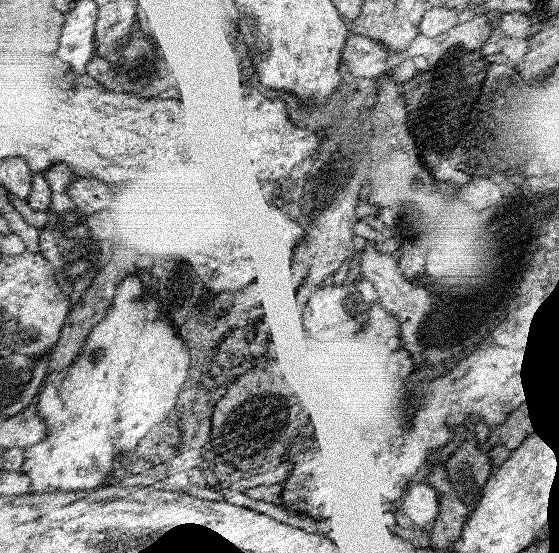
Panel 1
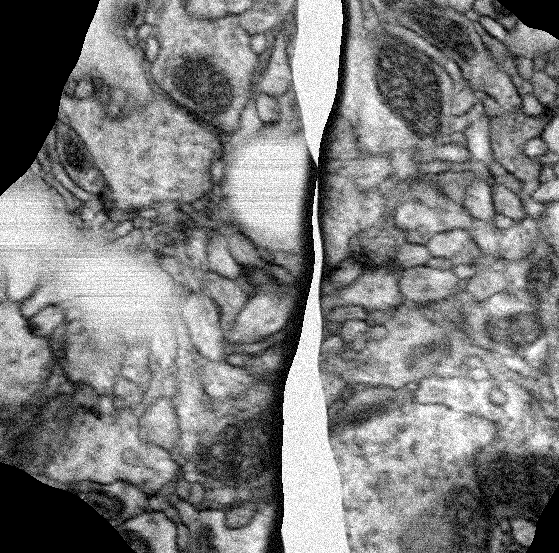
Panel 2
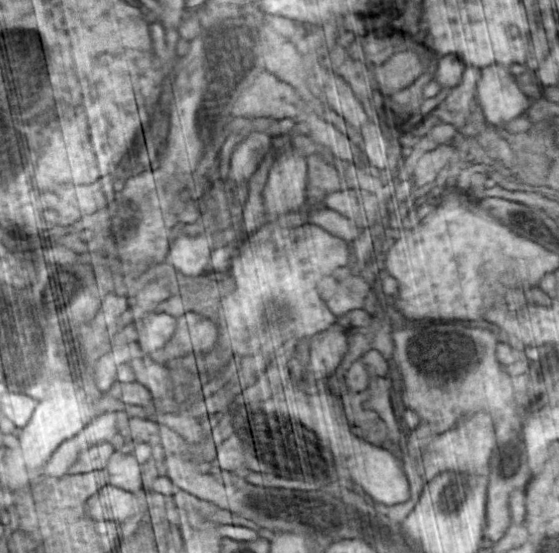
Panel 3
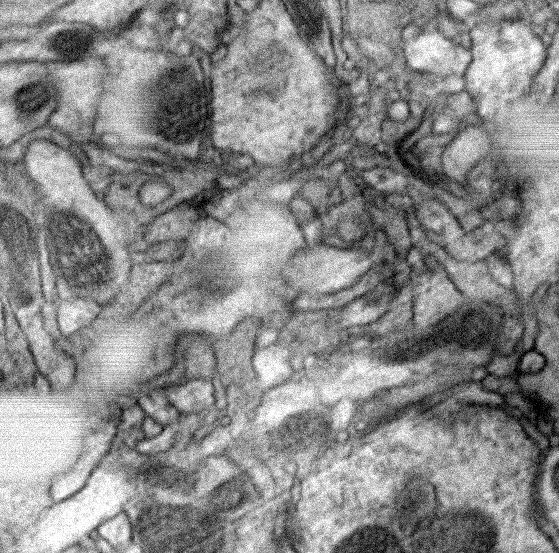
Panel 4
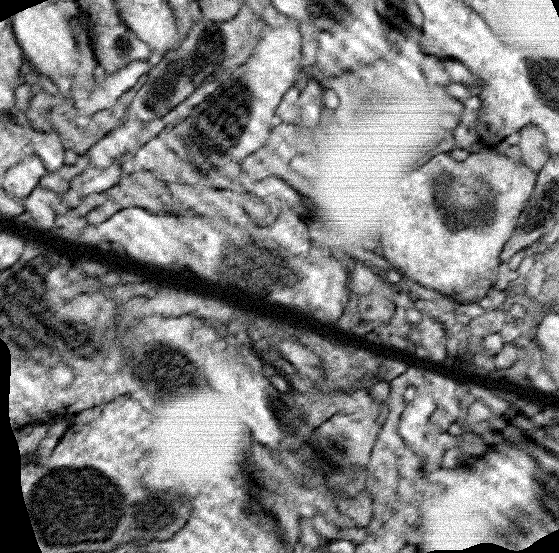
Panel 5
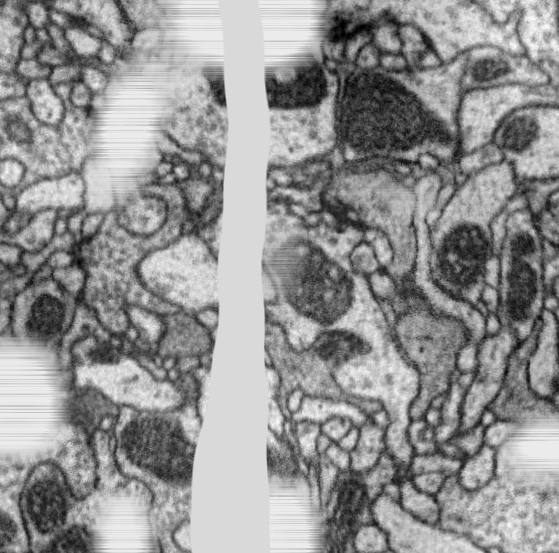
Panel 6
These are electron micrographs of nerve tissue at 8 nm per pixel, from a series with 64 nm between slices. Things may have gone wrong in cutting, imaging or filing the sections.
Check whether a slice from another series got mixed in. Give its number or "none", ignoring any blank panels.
1

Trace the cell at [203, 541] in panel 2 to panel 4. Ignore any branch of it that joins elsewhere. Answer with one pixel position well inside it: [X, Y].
[557, 388]

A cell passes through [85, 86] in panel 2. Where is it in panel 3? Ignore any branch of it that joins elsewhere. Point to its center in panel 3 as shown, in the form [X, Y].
[548, 283]

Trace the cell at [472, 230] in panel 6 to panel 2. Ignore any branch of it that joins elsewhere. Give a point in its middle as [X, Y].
[398, 99]

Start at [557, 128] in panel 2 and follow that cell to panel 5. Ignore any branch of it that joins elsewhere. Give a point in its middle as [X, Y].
[38, 205]

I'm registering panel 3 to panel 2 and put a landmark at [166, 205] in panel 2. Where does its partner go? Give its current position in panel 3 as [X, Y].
[415, 225]

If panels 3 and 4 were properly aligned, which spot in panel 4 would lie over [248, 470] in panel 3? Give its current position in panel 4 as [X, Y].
[58, 301]

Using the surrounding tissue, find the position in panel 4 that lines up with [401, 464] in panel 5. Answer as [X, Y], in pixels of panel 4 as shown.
[488, 274]

